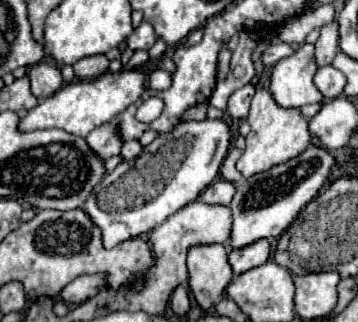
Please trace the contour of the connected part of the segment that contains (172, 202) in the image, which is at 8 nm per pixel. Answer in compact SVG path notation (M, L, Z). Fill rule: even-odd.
M205 119L183 123L181 129L181 135L175 135L175 129L159 135L135 159L117 165L109 175L105 175L103 185L99 183L93 189L83 209L91 215L95 225L101 227L105 247L115 247L121 241L139 237L161 225L169 215L187 203L193 203L219 173L233 141L231 125L225 119ZM169 141L179 141L179 145L187 147L183 153L179 151L177 163L173 165L169 165Z

